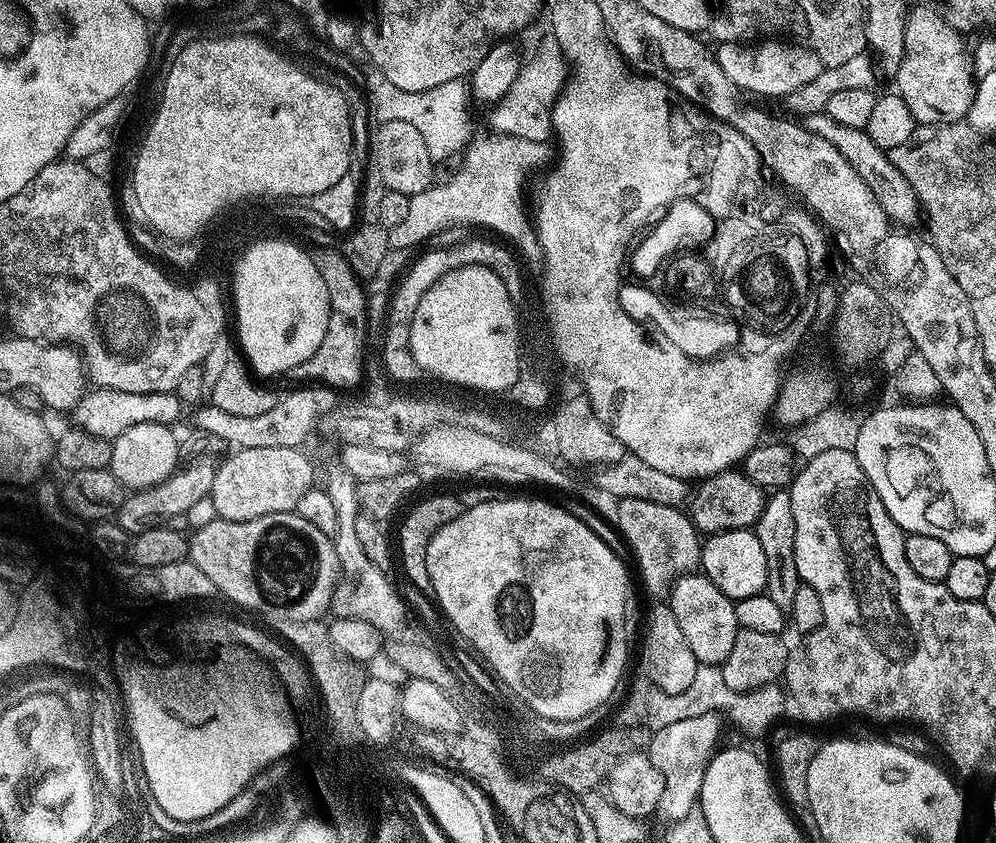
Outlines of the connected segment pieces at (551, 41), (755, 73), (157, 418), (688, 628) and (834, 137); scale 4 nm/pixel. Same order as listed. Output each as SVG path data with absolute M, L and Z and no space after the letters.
M548 34L532 52L532 57L523 61L520 73L501 100L495 101L492 108L492 126L495 133L514 138L526 138L530 142L548 142L553 139L552 107L556 97L564 87L566 61L560 53L556 37Z
M756 42L751 46L747 43L721 44L715 53L716 61L726 70L726 78L745 93L753 92L756 96L788 97L813 81L825 68L816 51L800 42Z
M92 386L73 405L70 409L70 415L76 419L73 420L75 427L85 428L90 434L98 434L113 441L126 430L130 430L130 426L142 422L175 425L174 422L179 418L180 411L182 411L182 405L175 391L134 393L130 390Z
M689 574L677 580L666 603L672 608L672 616L682 629L686 646L690 646L690 654L694 654L697 665L722 665L740 629L736 622L734 601L722 594L722 590L718 590L708 576Z
M827 114L807 117L806 127L818 138L830 142L830 146L834 146L838 150L838 154L842 154L842 158L846 158L846 162L854 168L858 178L862 178L862 182L872 192L874 200L888 216L889 221L900 226L910 226L906 224L914 223L916 215L918 217L921 215L920 202L916 199L910 182L906 182L904 175L892 165L892 160L888 157L887 151L874 146L874 142L868 137L865 129L842 126L838 122L834 122L834 118L830 118Z

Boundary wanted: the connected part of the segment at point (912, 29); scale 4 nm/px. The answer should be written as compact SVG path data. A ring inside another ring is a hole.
M922 2L917 3L917 8L915 5L909 11L904 29L906 30L906 42L902 62L894 74L895 91L906 102L906 106L910 106L910 114L914 114L917 125L955 124L963 121L972 105L978 83L972 71L969 45L964 45L965 37L957 32L954 26L950 26L950 22L946 22L946 18L942 18L942 14L938 14L938 10L934 10Z

